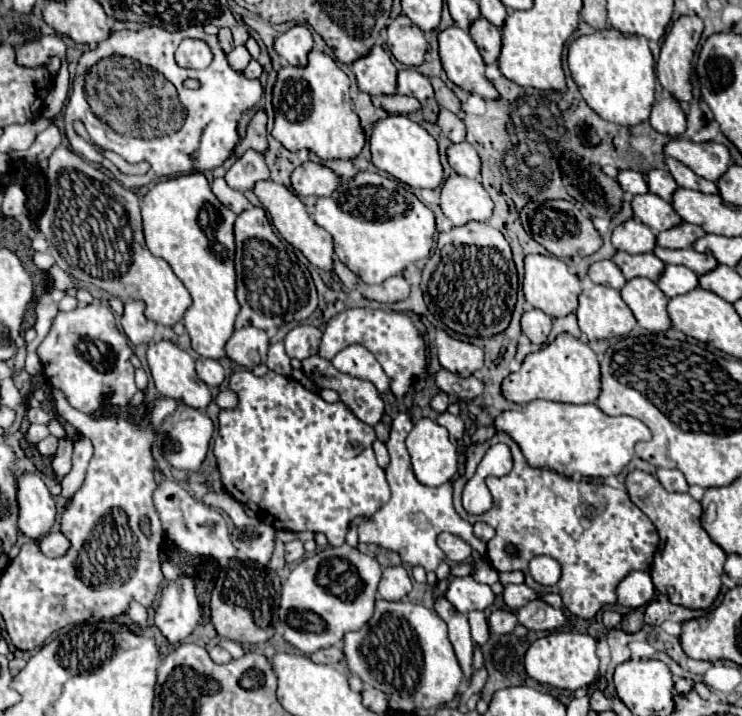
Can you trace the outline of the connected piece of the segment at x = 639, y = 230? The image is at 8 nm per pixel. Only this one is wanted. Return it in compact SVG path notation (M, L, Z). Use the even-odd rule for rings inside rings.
M630 218L614 228L612 244L616 250L624 250L628 254L644 254L652 252L652 248L656 246L656 236L646 224Z

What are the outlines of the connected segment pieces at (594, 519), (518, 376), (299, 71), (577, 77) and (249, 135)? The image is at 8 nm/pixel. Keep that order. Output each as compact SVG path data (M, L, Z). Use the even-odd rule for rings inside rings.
M496 432L482 444L470 444L466 448L466 474L454 480L456 512L468 522L486 522L496 530L496 536L488 542L490 564L500 572L520 570L530 588L560 594L568 612L580 618L592 618L598 610L614 604L618 582L632 570L648 570L658 546L654 524L636 504L632 504L624 490L604 486L604 494L594 500L596 494L598 486L592 482L576 484L554 470L530 466L528 460L524 460L520 446L506 432ZM498 442L510 446L514 468L502 478L486 478L494 504L486 514L470 516L460 504L464 484L474 476L474 470L478 468L486 450ZM590 502L594 502L594 506L590 506ZM506 544L516 544L518 556L508 556L504 552ZM534 556L550 556L562 566L562 578L554 586L542 586L532 580L528 562Z
M560 334L554 342L532 352L524 358L522 368L506 376L500 384L500 392L514 404L528 404L536 398L570 402L570 404L588 404L596 402L600 394L600 366L592 348L572 334Z
M310 50L306 66L282 66L278 70L272 106L274 128L272 136L288 150L310 148L320 158L354 158L364 146L360 120L352 110L350 80L338 64L324 52Z
M616 28L578 36L568 48L568 68L582 98L600 118L622 126L648 120L654 104L654 58L646 38L624 34Z
M254 112L252 120L246 128L246 136L236 144L234 154L242 156L248 148L264 152L266 146L268 146L268 142L266 142L266 114L264 112Z

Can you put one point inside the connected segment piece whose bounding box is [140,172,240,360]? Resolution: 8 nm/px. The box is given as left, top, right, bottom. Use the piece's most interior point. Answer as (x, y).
(185, 224)

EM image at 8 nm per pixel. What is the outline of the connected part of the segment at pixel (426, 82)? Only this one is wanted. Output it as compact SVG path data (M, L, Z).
M402 68L402 70L398 70L398 88L396 90L400 94L414 96L420 102L426 100L426 98L430 98L434 94L430 78L424 76L424 74L420 74L416 68Z

